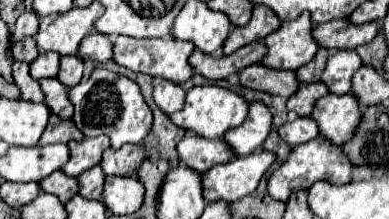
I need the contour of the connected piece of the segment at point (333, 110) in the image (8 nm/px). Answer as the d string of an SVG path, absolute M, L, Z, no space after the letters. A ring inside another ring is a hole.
M327 94L315 102L309 116L317 122L321 138L329 140L335 146L341 146L355 130L355 124L359 124L361 110L351 94Z

